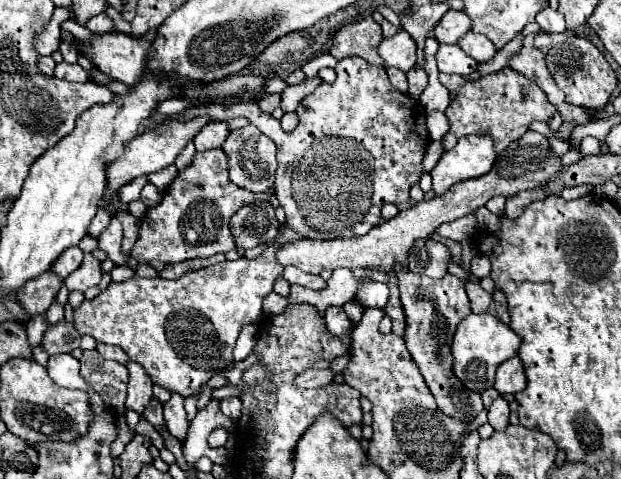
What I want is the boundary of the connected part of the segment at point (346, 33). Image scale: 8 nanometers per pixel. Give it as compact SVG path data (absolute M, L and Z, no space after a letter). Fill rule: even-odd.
M369 16L369 18L363 18L363 20L359 20L359 22L345 24L345 26L333 36L333 46L331 46L329 52L331 52L331 56L335 56L337 60L347 58L347 56L361 56L361 58L365 58L365 60L371 62L371 64L379 64L379 66L383 66L381 56L377 54L377 46L379 46L381 40L383 40L381 26Z

